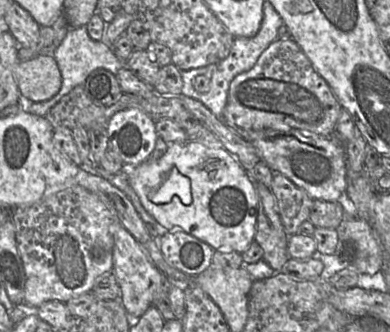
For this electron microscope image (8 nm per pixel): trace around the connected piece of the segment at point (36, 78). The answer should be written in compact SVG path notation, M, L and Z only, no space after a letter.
M36 56L26 61L19 60L17 84L20 94L33 102L53 98L62 86L62 76L55 58Z

